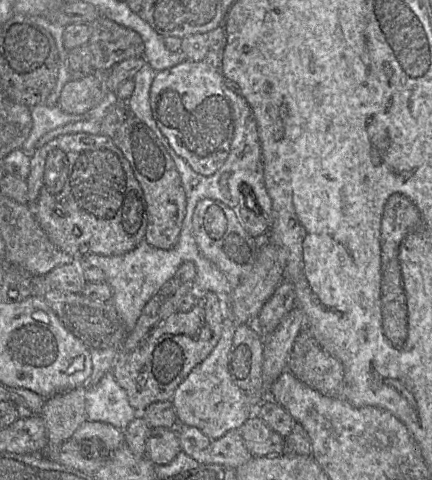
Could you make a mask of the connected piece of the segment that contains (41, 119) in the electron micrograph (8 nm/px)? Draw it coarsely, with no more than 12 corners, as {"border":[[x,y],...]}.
{"border":[[57,105],[30,107],[32,128],[21,146],[34,152],[51,130],[84,121],[90,115],[69,114]]}

